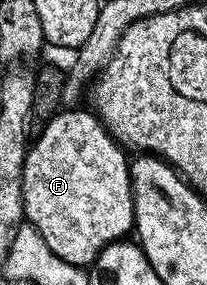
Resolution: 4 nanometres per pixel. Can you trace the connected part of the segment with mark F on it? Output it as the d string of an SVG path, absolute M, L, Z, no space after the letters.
M63 109L42 124L43 132L34 136L27 148L23 170L23 213L26 222L45 237L45 245L69 261L87 269L108 243L132 234L135 225L135 197L131 194L129 155L103 126L98 114L79 109Z

